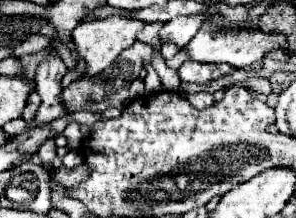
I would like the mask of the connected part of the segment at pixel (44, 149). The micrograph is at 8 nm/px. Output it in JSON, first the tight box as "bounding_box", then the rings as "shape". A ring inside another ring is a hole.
{"bounding_box":[38,141,56,167],"shape":[[[46,141],[46,143],[40,147],[38,157],[44,161],[44,167],[48,167],[50,161],[56,157],[56,145],[54,145],[54,141]]]}

